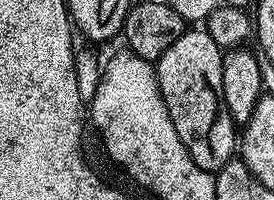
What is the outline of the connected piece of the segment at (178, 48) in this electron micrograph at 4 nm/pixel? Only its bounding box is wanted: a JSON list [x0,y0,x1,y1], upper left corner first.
[155,29,237,173]

